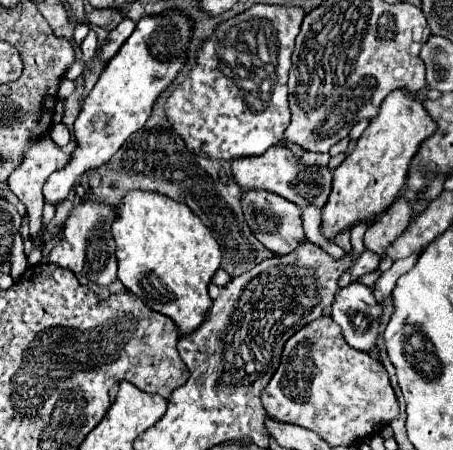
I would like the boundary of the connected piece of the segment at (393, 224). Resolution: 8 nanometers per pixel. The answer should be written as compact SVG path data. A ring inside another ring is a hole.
M404 198L394 200L394 204L384 212L384 216L380 216L366 230L364 248L376 252L378 256L384 256L388 244L392 244L392 240L396 240L396 236L400 236L400 232L404 232L404 228L408 226L412 208L414 204L408 204Z

